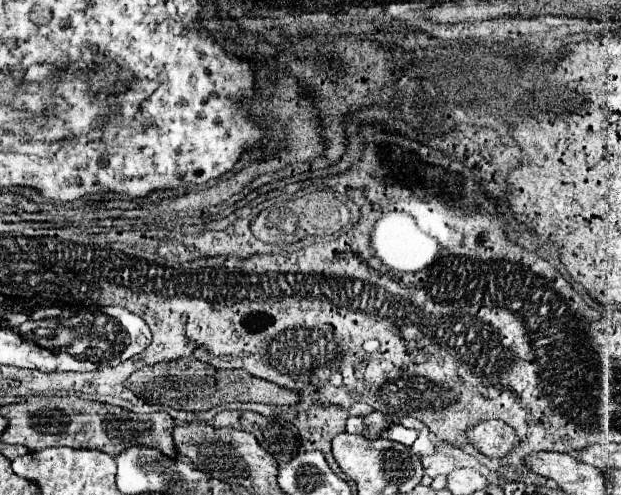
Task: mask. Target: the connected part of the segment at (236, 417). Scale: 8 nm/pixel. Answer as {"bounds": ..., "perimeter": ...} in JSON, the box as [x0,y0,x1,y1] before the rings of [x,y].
{"bounds":[213,411,301,463],"perimeter":[[[221,411],[213,419],[213,427],[231,427],[253,433],[259,445],[273,455],[277,463],[291,461],[301,447],[297,427],[279,417],[263,417],[251,411]]]}

